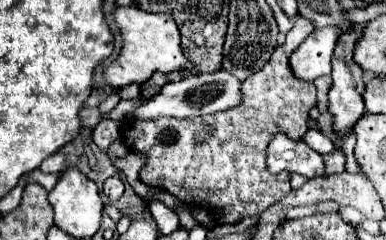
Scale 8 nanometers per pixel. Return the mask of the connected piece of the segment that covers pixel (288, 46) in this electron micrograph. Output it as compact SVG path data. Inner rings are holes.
M295 16L285 44L277 46L269 62L243 82L241 104L235 108L193 120L159 118L157 124L143 122L149 128L143 132L129 132L131 126L141 122L127 122L123 130L127 146L147 156L139 180L177 196L185 204L209 210L221 224L235 224L247 216L257 218L273 202L287 196L291 192L289 172L271 174L267 170L267 146L281 132L291 140L301 140L309 130L309 110L317 102L315 86L313 82L297 82L289 74L289 56L309 32L313 32L313 26Z

